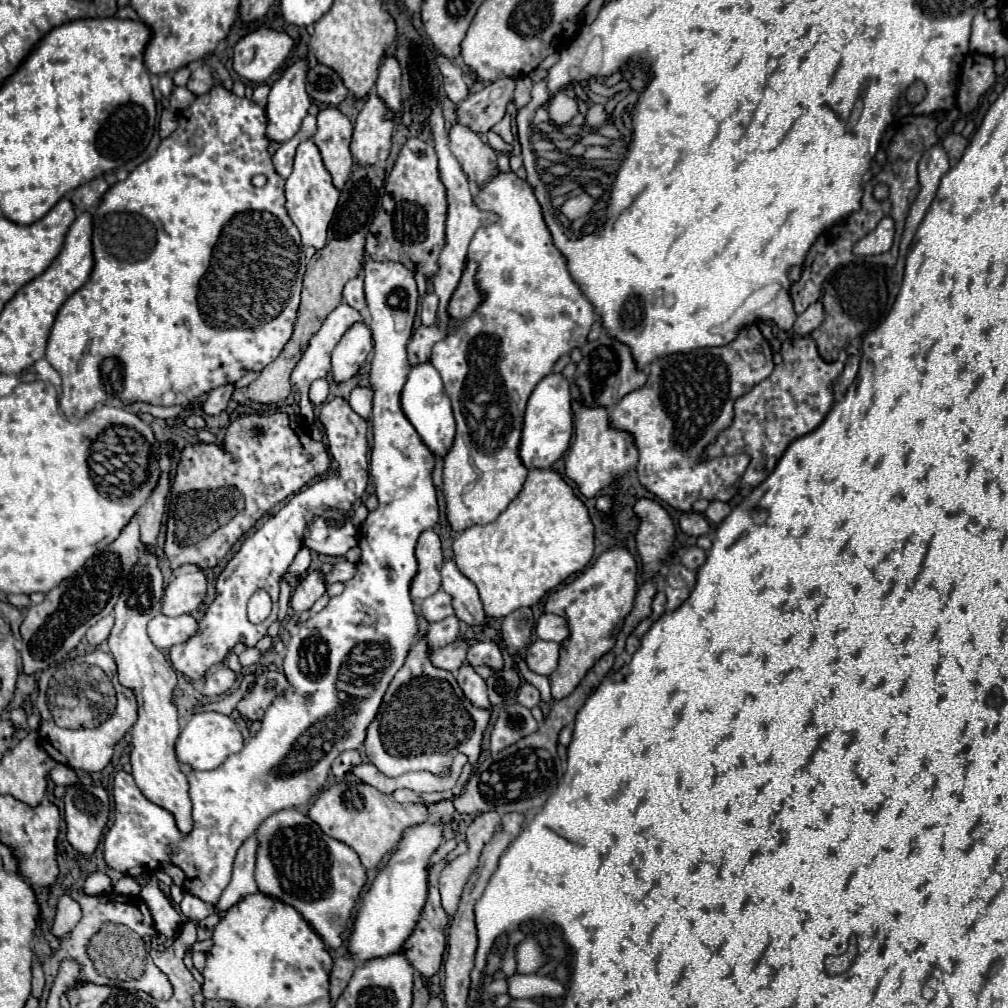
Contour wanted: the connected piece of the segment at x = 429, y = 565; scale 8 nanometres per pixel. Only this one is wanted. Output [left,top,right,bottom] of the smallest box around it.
[412,529,444,599]

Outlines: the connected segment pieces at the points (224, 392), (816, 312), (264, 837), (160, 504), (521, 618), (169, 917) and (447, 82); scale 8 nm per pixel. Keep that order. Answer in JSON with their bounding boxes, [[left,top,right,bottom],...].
[[202,383,234,417],[792,303,824,335],[256,809,366,949],[138,473,170,553],[502,607,534,653],[140,875,184,937],[438,57,472,103]]

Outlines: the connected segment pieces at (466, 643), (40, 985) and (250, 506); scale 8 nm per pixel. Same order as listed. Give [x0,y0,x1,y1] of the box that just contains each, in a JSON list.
[[430,639,478,673],[32,963,44,999],[164,411,330,571]]

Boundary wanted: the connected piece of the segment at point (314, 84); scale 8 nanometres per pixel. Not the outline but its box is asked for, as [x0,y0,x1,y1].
[306,65,348,105]

